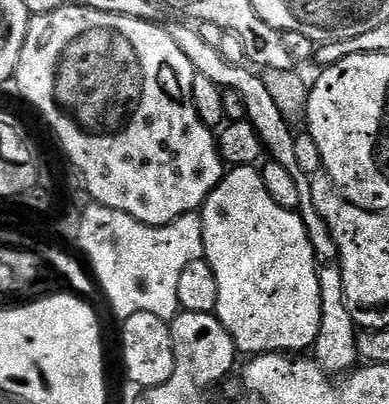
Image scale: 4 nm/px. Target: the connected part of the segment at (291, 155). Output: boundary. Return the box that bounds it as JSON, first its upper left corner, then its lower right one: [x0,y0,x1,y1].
[167,22,360,377]

